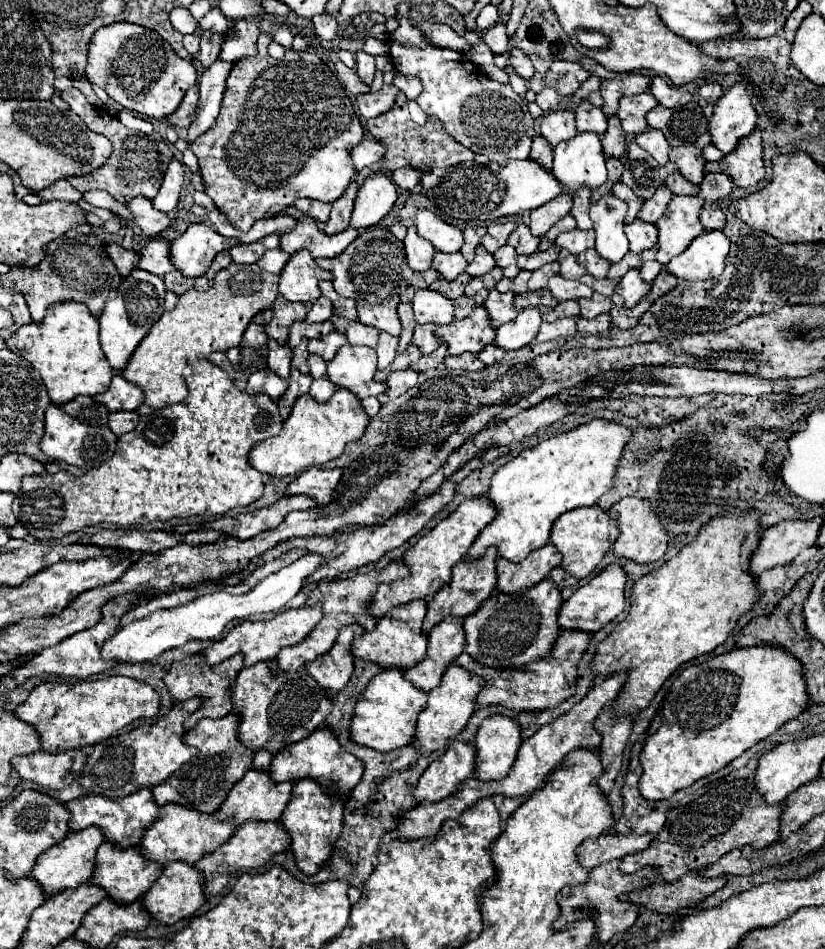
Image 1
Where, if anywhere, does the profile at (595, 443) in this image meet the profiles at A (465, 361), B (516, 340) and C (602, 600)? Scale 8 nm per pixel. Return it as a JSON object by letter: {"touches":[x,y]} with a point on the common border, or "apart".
{"A":"apart","B":"apart","C":"apart"}

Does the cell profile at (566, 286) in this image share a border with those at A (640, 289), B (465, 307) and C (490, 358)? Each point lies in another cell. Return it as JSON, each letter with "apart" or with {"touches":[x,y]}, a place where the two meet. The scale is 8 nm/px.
{"A":"apart","B":"apart","C":"apart"}

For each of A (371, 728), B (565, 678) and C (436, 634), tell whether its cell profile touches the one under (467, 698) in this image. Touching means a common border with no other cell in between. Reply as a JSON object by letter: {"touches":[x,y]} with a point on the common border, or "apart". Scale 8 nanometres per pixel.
{"A":{"touches":[417,718]},"B":{"touches":[475,674]},"C":{"touches":[441,678]}}

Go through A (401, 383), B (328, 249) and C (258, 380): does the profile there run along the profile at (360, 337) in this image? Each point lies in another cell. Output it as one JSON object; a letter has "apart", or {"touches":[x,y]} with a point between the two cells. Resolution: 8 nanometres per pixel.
{"A":"apart","B":"apart","C":"apart"}

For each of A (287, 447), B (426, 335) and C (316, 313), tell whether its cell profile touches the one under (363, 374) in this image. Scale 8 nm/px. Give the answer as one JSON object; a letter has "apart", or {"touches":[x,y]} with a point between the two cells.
{"A":{"touches":[351,392]},"B":"apart","C":"apart"}

